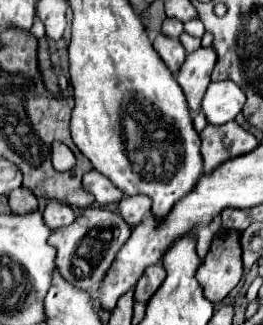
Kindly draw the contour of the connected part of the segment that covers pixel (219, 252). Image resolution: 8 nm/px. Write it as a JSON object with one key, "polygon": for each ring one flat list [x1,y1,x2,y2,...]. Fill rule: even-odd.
{"polygon":[[227,229,215,233,205,259,197,269,197,281,205,289,205,297,211,303,223,301,241,277,241,231]]}

